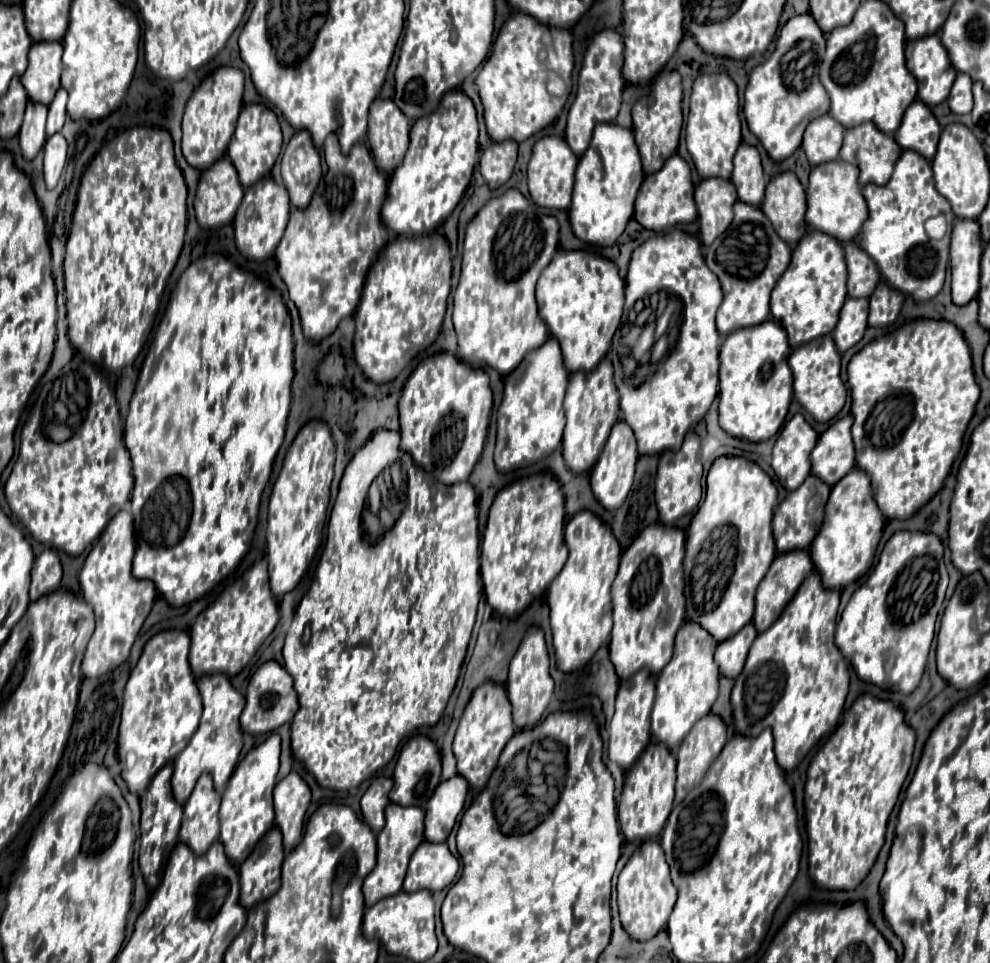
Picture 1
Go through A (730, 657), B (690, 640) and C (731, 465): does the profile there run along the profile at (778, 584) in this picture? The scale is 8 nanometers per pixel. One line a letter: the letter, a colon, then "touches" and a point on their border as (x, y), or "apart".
A: touches (755, 627)
B: apart
C: touches (759, 585)

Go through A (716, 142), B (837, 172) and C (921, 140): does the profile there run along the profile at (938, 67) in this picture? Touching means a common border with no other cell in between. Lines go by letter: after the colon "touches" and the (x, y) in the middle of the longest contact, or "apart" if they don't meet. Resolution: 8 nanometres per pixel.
A: apart
B: apart
C: touches (924, 102)

